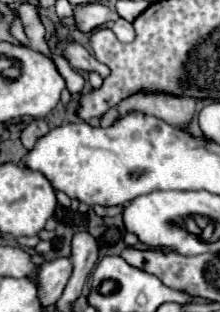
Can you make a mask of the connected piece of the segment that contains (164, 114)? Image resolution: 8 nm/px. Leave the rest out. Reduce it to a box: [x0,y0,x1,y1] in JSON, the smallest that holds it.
[100,92,196,128]

